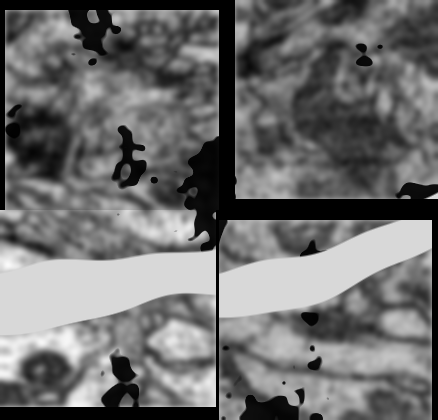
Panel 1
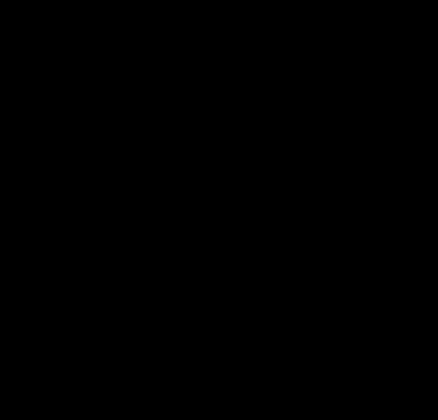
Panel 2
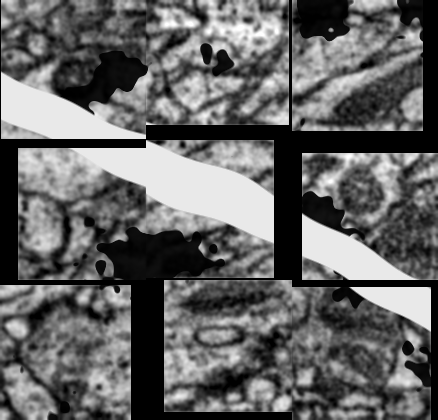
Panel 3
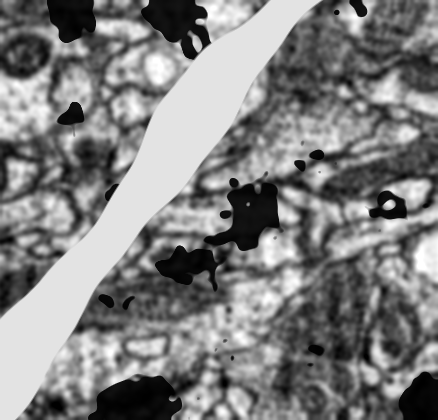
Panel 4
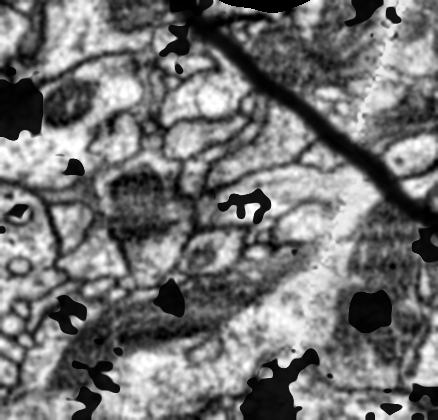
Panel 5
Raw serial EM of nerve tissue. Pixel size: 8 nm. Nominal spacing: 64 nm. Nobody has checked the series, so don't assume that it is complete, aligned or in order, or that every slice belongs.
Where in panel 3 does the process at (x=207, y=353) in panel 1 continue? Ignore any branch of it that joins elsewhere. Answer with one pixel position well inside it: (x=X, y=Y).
(x=199, y=88)

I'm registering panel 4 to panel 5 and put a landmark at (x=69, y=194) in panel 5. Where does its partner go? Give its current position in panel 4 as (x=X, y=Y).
(x=31, y=144)

